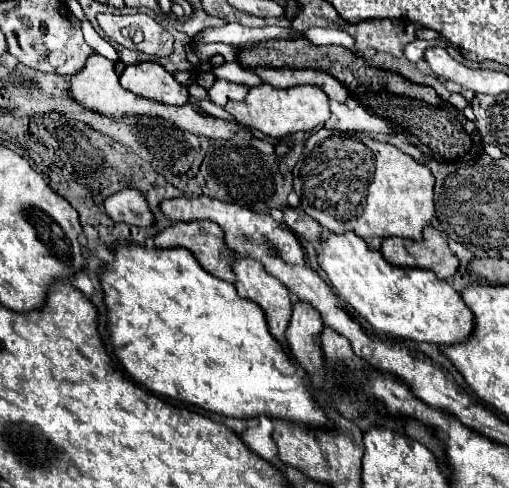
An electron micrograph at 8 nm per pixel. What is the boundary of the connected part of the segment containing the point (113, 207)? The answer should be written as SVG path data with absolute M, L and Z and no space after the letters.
M124 188L104 198L102 206L114 222L126 222L136 226L150 226L154 222L154 216L148 210L146 200L136 188Z

